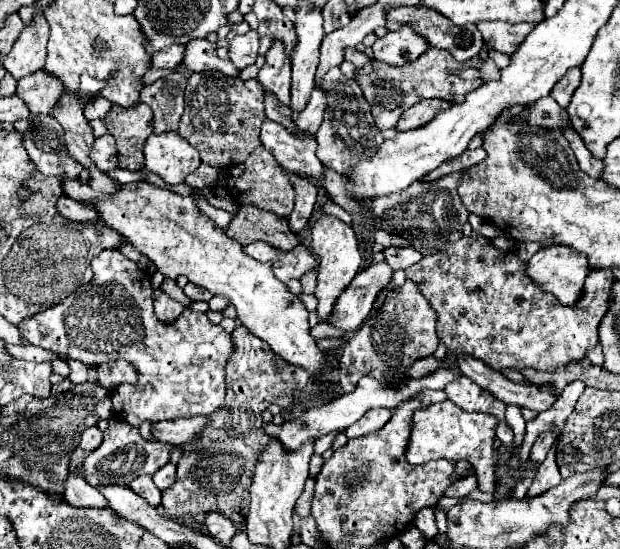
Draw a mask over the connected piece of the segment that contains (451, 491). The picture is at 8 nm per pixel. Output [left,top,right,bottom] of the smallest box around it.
[443,474,478,498]

